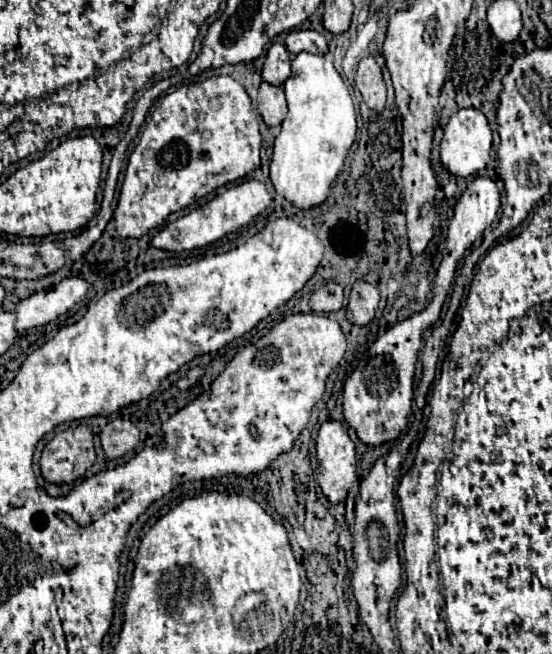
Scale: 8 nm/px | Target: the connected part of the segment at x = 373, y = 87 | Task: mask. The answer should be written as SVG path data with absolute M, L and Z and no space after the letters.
M364 57L358 63L358 71L356 71L356 87L362 93L366 105L370 109L382 111L386 105L386 85L382 79L382 71L378 67L378 63L374 61L374 57Z

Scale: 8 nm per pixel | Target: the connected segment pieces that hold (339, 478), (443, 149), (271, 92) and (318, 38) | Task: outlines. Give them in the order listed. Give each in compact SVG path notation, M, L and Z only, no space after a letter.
M326 421L316 439L318 485L330 503L346 499L356 475L356 449L338 421Z
M474 107L460 109L450 117L448 125L444 127L444 137L440 143L440 159L452 175L468 177L482 171L490 161L490 151L492 151L492 129L488 125L486 115L480 109Z
M262 83L258 93L258 111L268 127L278 127L286 115L284 89L280 85Z
M296 29L290 31L286 37L286 49L292 55L298 55L300 51L308 51L314 55L326 55L328 53L328 43L322 33L310 31L310 29Z

